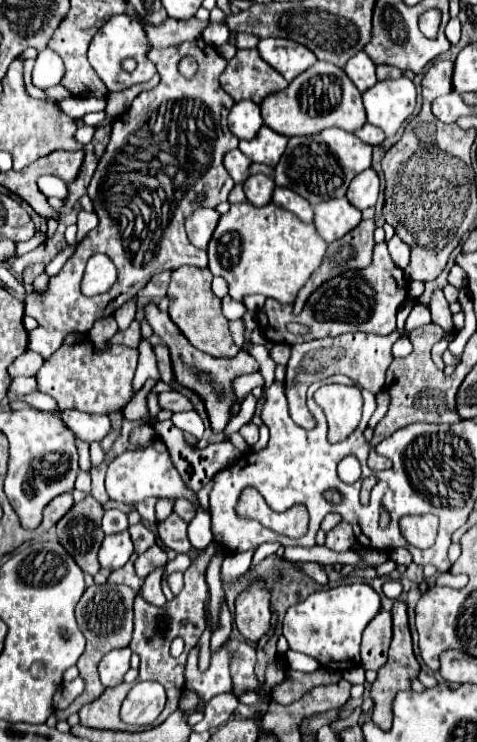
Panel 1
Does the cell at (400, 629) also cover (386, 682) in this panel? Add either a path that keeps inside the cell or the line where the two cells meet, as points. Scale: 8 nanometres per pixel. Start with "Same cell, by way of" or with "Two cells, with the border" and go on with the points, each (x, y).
Same cell, by way of (398, 656)

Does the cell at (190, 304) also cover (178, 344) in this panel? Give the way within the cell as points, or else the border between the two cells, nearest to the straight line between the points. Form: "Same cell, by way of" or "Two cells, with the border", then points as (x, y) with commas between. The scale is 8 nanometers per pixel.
Two cells, with the border (168, 311), (176, 327), (179, 327), (185, 338), (197, 350), (201, 350), (201, 352), (211, 356), (232, 357)

